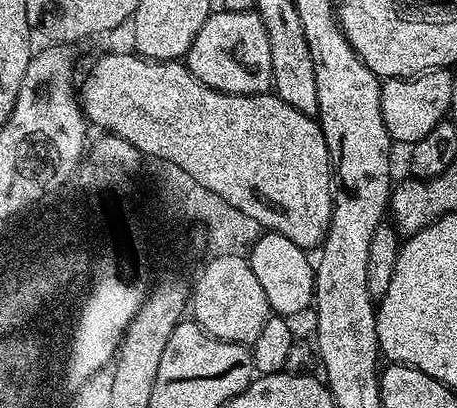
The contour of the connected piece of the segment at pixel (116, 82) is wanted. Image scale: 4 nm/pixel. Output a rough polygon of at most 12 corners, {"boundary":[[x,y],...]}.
{"boundary":[[101,55],[90,124],[304,249],[333,168],[314,116],[184,62]]}

